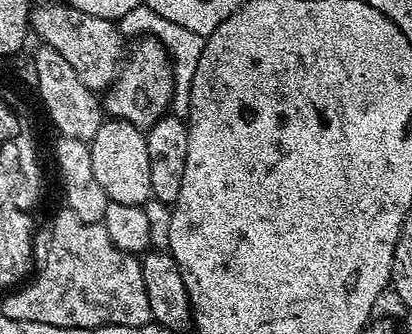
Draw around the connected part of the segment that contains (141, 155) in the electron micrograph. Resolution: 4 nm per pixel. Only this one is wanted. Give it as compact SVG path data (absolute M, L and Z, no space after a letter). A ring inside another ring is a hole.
M109 117L99 125L99 133L95 133L95 137L88 140L91 170L95 173L95 181L99 181L103 193L107 193L110 203L144 207L153 198L151 164L147 161L145 136L144 130Z

